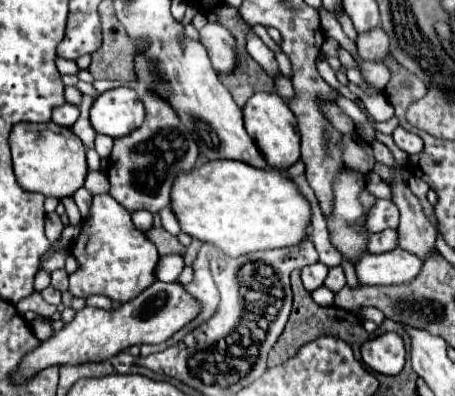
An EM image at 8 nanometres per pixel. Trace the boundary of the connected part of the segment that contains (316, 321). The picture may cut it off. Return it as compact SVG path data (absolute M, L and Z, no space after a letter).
M292 271L292 291L294 291L294 307L292 307L292 315L290 315L290 321L282 333L282 337L276 341L276 345L272 347L270 355L268 355L268 367L274 367L286 359L290 359L290 355L294 355L306 341L312 341L314 337L320 337L320 335L334 335L334 337L342 337L352 349L354 349L354 355L360 357L360 345L368 339L368 337L374 337L374 335L368 335L362 327L362 321L352 313L352 311L346 311L346 309L340 309L340 307L322 307L318 303L314 303L314 299L310 297L310 293L306 293L302 281L300 281L300 271Z

